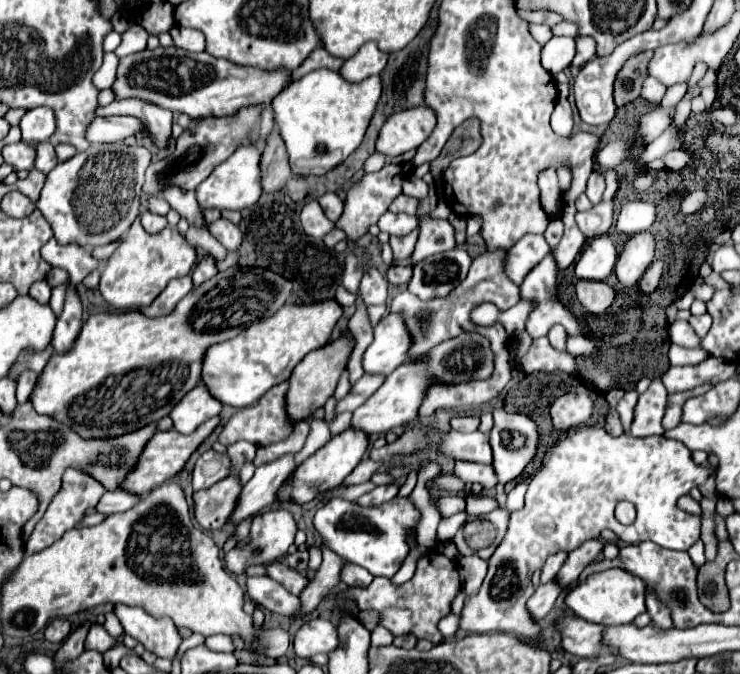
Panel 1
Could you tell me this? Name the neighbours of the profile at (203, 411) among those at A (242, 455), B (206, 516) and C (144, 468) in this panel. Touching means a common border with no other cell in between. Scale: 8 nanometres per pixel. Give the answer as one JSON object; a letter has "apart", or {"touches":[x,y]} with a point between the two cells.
{"A":"apart","B":"apart","C":{"touches":[195,428]}}

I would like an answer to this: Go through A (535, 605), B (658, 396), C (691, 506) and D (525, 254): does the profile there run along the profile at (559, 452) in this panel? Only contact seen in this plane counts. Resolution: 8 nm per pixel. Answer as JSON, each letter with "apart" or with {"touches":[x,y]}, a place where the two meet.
{"A":{"touches":[530,611]},"B":{"touches":[644,436]},"C":{"touches":[685,510]},"D":"apart"}

